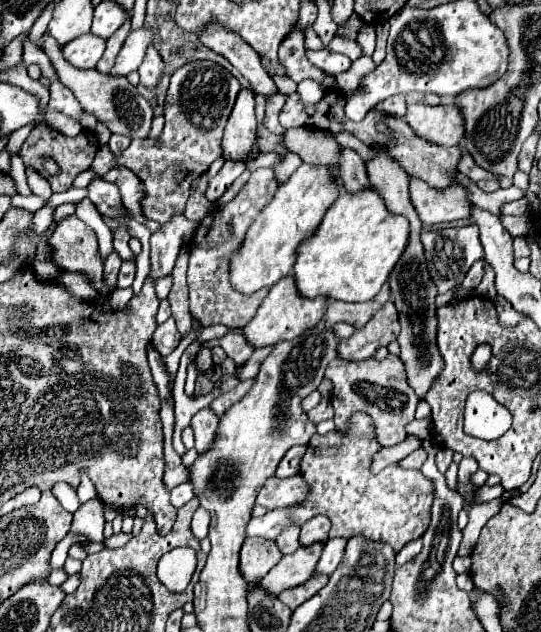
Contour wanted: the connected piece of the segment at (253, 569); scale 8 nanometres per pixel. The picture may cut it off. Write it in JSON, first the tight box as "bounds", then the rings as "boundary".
{"bounds":[241,539,281,585],"boundary":[[[245,539],[241,549],[241,573],[249,585],[261,581],[269,569],[273,569],[281,561],[281,551],[277,551],[277,543],[273,539]]]}

